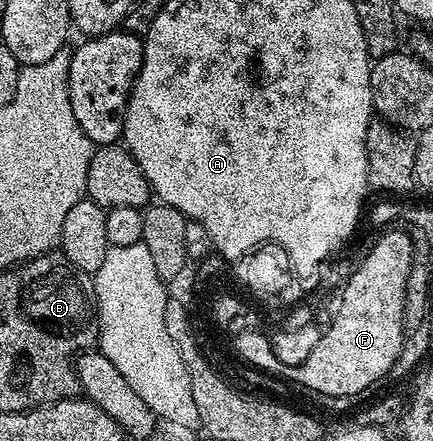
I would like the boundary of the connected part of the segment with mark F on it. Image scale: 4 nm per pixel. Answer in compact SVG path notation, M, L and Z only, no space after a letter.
M382 230L381 236L373 243L373 248L365 255L365 260L353 271L353 276L345 283L341 291L341 304L337 307L337 316L329 328L321 332L318 344L310 351L310 355L301 364L303 381L300 386L315 391L318 396L330 395L343 397L360 396L360 391L368 389L372 383L388 376L392 367L400 357L400 349L405 341L405 294L407 293L407 277L413 268L413 237L408 230Z

